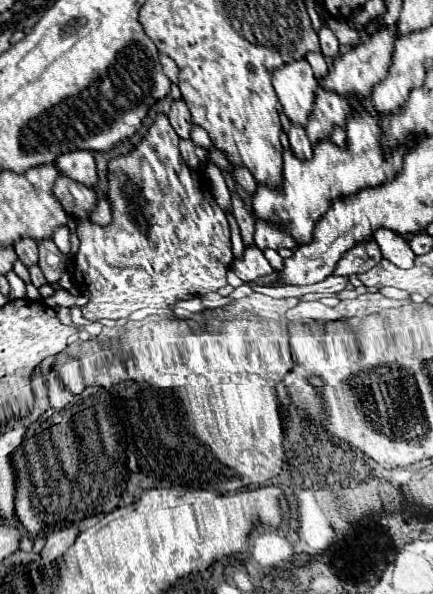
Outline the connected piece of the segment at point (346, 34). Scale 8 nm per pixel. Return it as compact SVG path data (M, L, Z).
M331 17L327 21L328 27L334 31L334 35L338 37L338 41L340 43L348 43L348 45L360 45L360 43L364 43L370 35L364 31L364 29L350 29L344 21L338 21L338 19L334 19Z

